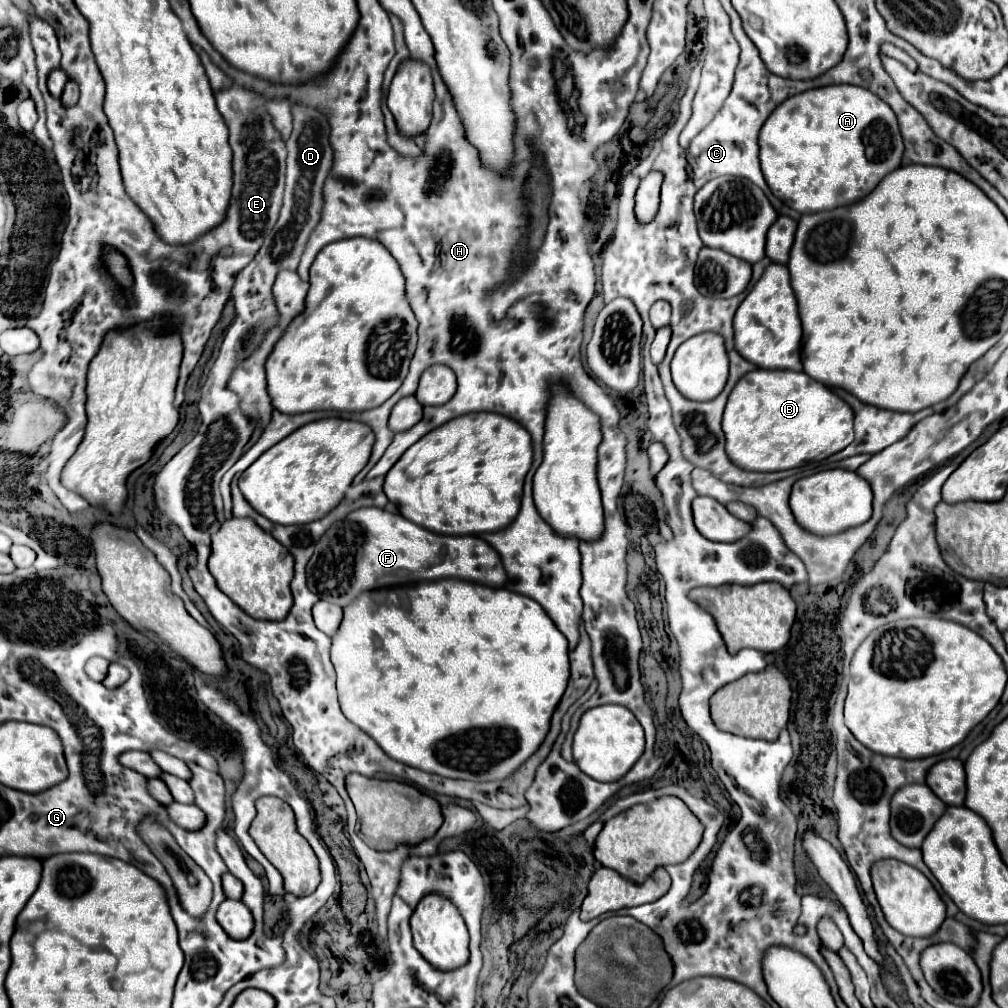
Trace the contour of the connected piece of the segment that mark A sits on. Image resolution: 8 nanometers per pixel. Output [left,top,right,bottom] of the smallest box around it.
[759,85,903,213]

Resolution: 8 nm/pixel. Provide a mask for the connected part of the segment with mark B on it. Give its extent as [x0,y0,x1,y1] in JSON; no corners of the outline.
[723,369,853,471]

